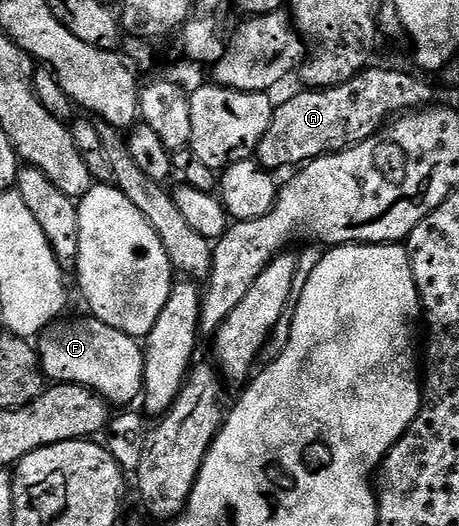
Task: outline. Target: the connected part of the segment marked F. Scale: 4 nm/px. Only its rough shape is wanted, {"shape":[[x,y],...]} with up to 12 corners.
{"shape":[[93,317],[53,323],[41,372],[111,406],[144,390],[137,338]]}

